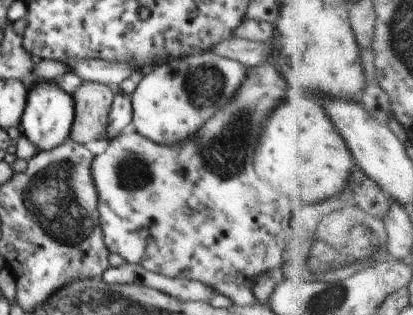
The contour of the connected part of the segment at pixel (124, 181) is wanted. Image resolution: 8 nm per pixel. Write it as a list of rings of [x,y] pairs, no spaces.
[[[273,64],[251,67],[243,86],[193,138],[163,146],[128,129],[109,140],[103,154],[95,156],[91,174],[99,194],[99,223],[109,253],[121,255],[147,271],[169,277],[199,280],[215,290],[217,284],[243,283],[262,287],[282,274],[282,265],[296,248],[287,216],[277,210],[279,196],[261,181],[254,170],[253,156],[267,116],[285,100],[287,82]]]

